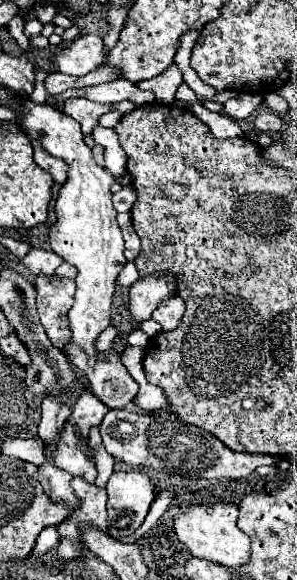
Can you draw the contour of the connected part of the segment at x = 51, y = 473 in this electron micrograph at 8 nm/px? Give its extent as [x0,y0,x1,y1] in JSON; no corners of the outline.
[38,460,78,512]

